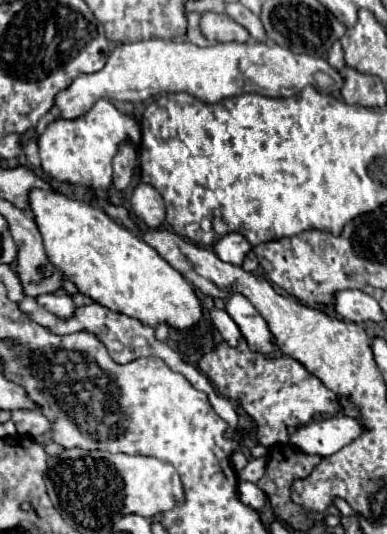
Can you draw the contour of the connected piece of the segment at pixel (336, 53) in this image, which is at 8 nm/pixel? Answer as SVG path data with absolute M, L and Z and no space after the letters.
M337 42L337 44L333 44L333 48L329 50L329 58L327 58L327 62L329 62L333 68L337 68L337 70L341 70L341 68L345 66L343 50L341 50L341 44L339 44L339 42Z

